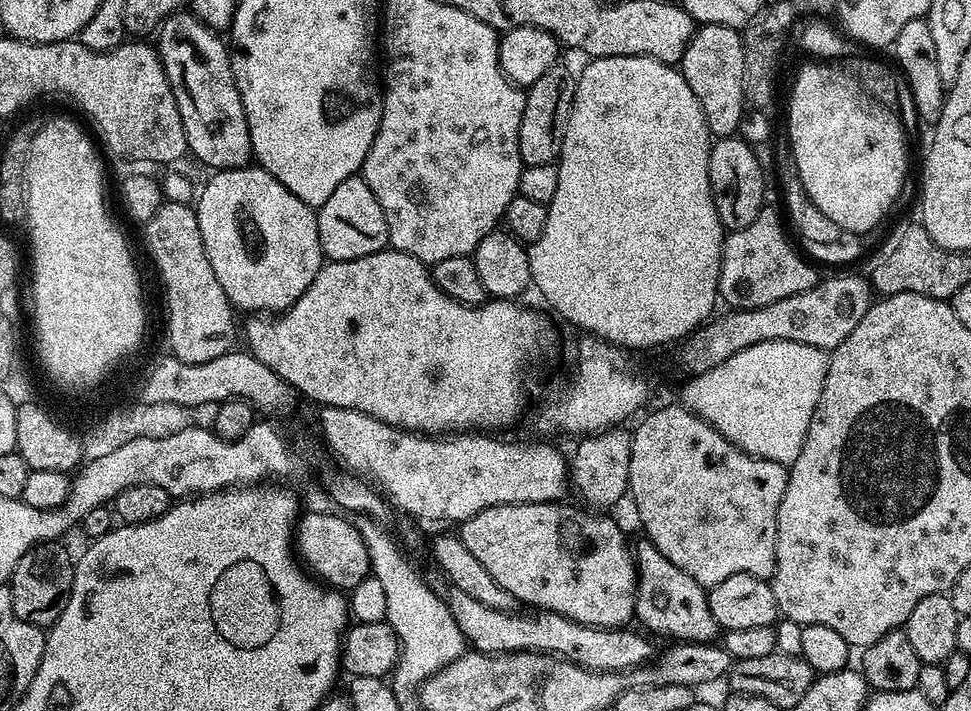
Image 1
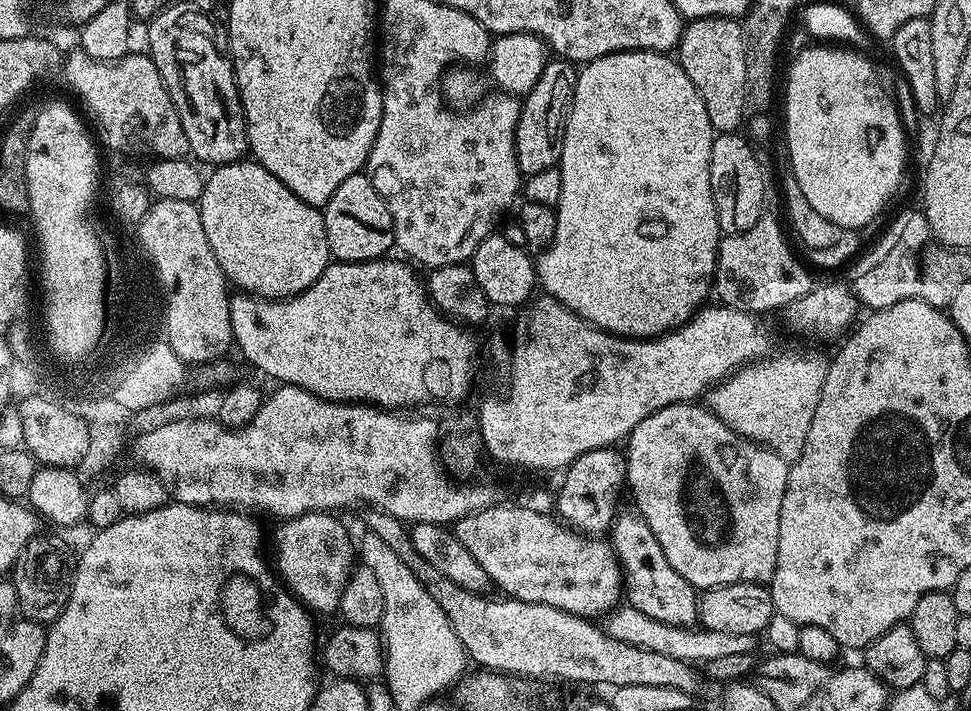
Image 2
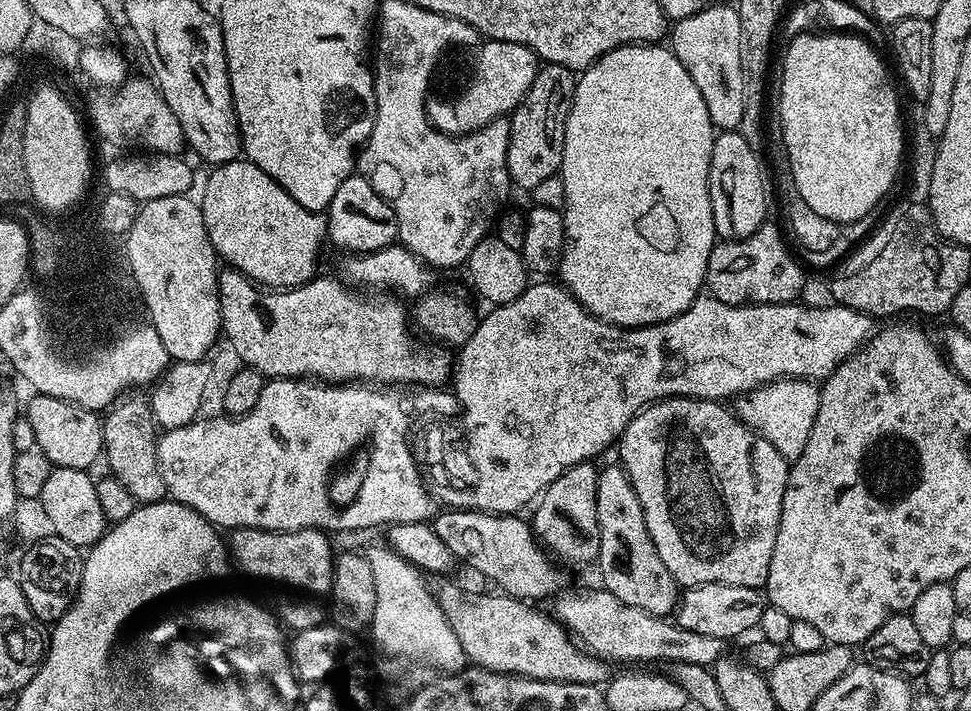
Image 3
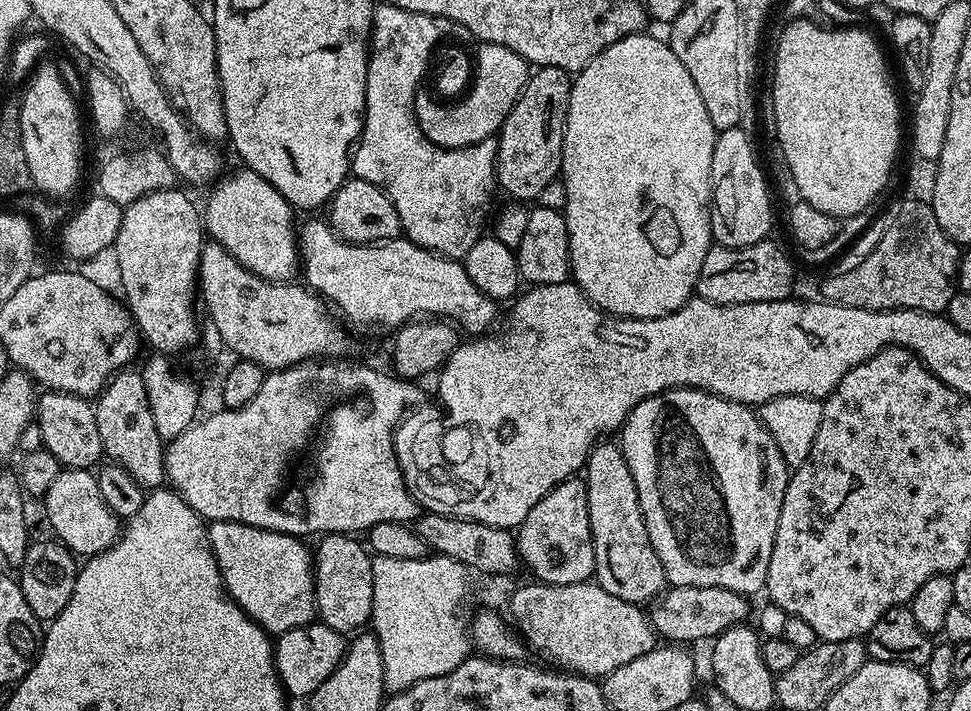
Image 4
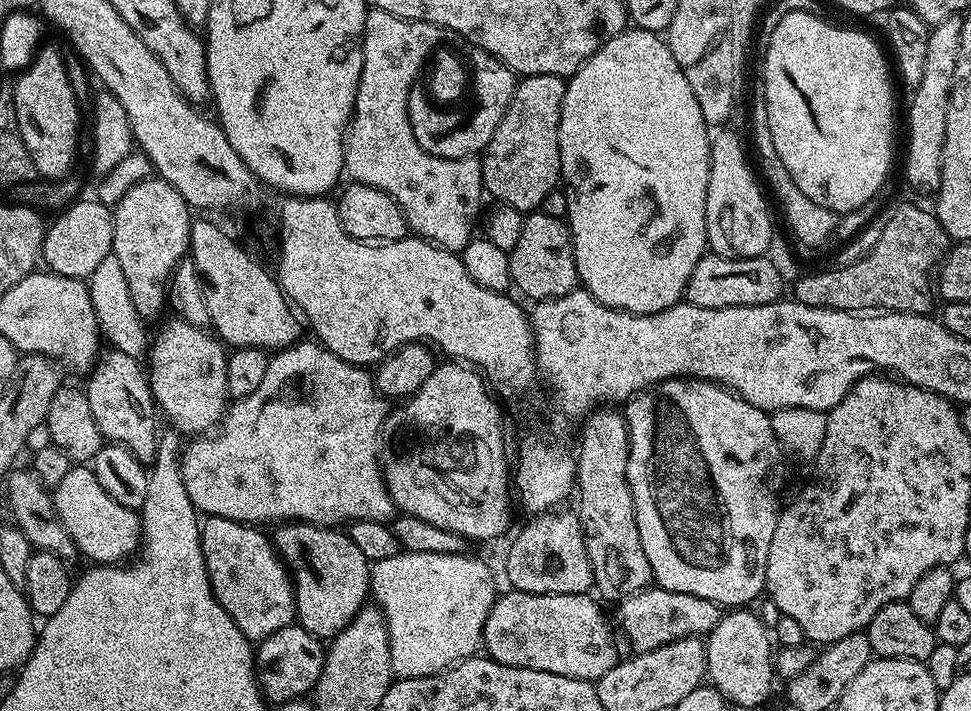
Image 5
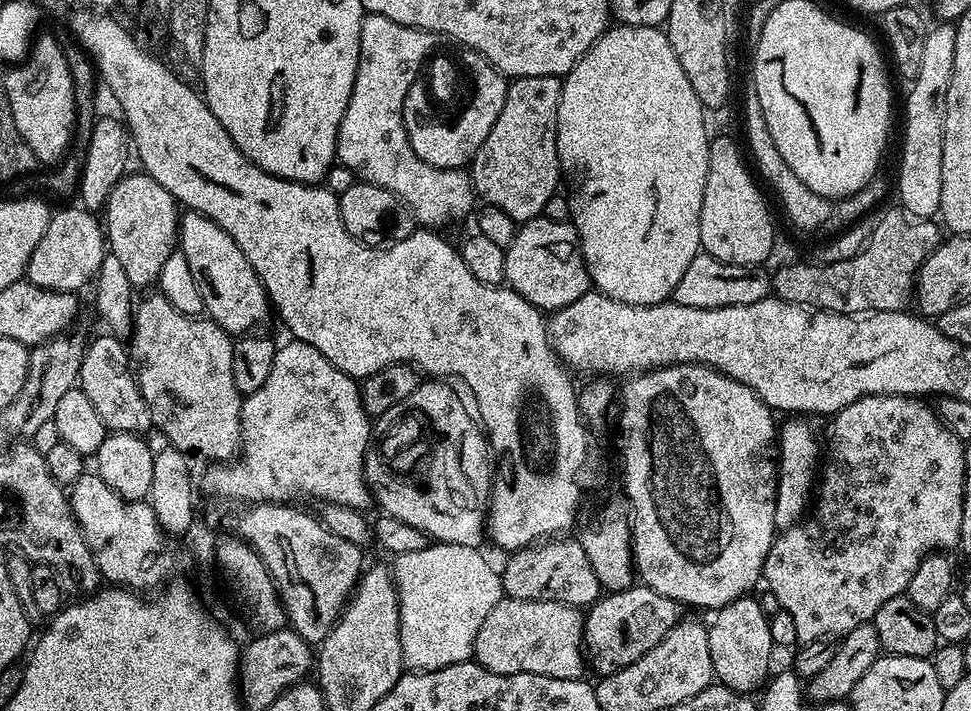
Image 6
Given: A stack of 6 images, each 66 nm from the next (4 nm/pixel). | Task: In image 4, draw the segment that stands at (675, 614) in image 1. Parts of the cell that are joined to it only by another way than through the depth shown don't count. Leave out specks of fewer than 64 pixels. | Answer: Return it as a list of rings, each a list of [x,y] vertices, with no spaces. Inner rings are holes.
[[[608,442],[597,443],[582,469],[586,506],[590,516],[590,534],[594,546],[594,566],[596,567],[594,580],[602,590],[606,590],[606,594],[612,594],[622,602],[644,606],[647,600],[655,601],[665,591],[664,571],[650,542],[650,536],[646,534],[646,522],[642,518],[642,510],[638,502],[638,486],[634,486],[634,474],[630,474],[630,466],[626,462],[624,452],[619,443],[604,443]]]

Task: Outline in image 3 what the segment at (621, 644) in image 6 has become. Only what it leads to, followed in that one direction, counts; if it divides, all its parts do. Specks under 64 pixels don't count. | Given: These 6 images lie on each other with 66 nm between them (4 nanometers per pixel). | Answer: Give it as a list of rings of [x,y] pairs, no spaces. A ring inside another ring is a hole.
[[[699,584],[697,588],[687,589],[681,595],[676,605],[674,620],[686,630],[694,630],[694,634],[706,634],[710,638],[722,638],[725,642],[732,642],[735,636],[744,636],[751,628],[753,631],[759,625],[765,607],[766,596],[759,588],[733,584]]]

